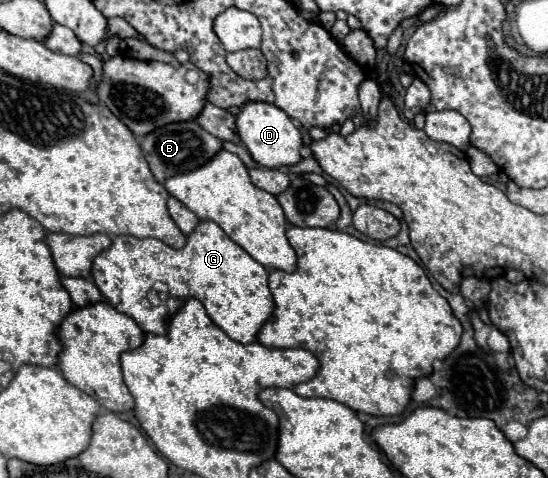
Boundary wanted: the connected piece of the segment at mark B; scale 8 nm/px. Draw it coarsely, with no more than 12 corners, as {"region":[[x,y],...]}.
{"region":[[196,121],[140,137],[154,179],[204,165],[222,141]]}

